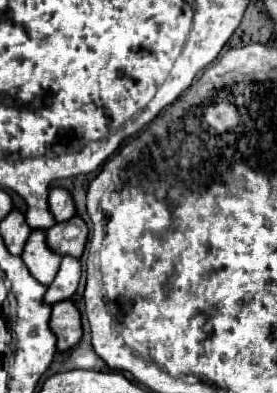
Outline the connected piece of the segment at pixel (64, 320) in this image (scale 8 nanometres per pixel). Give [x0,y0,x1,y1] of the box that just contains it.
[49,299,83,351]

